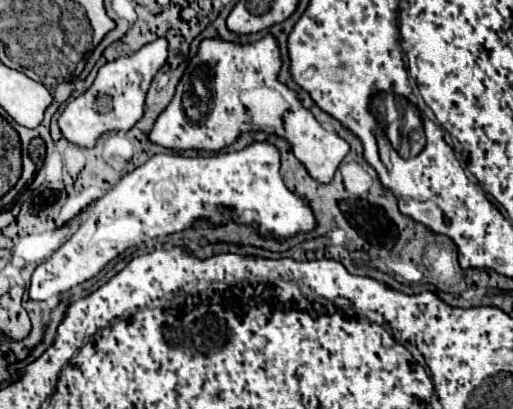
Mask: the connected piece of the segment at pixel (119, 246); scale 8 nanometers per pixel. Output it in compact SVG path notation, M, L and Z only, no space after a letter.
M254 143L244 151L232 151L232 153L196 157L162 153L150 157L144 165L140 165L132 173L126 173L116 187L112 187L102 199L98 199L90 211L90 217L80 225L80 229L58 251L54 251L54 255L48 261L36 267L28 291L30 299L42 301L62 291L68 291L70 287L98 275L108 261L112 261L128 247L134 247L158 235L182 231L190 227L198 217L208 217L220 223L222 215L226 219L228 215L236 215L242 209L256 209L260 233L274 233L276 237L292 237L298 231L310 231L314 227L312 211L306 207L306 203L300 197L296 197L284 187L278 169L280 169L280 153L270 143Z

